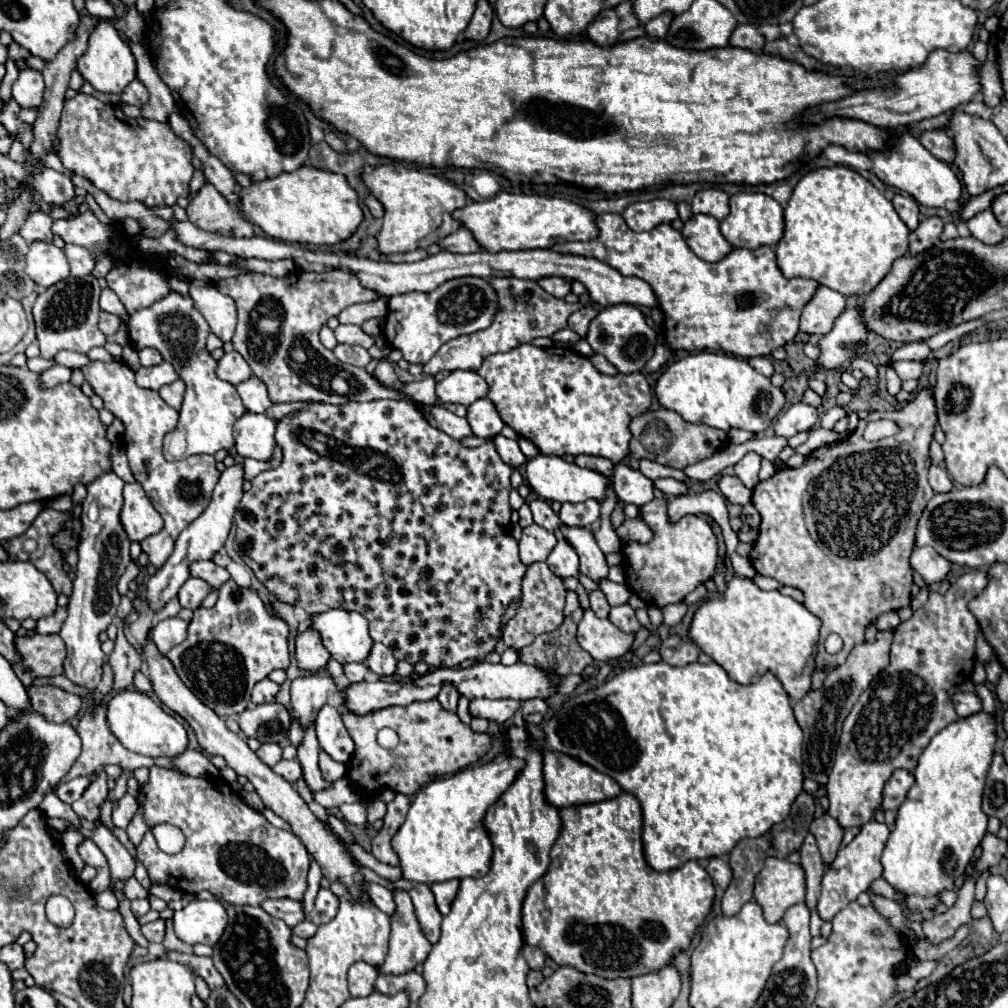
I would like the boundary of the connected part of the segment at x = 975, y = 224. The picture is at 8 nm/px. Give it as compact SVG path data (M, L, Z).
M983 210L979 212L977 216L973 216L969 222L967 222L973 238L985 242L985 244L999 244L1007 238L1003 226L997 222L997 218L993 216L991 210Z

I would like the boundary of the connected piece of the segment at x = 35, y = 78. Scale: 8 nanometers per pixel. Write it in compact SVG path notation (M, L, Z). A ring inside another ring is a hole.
M31 68L19 72L17 82L13 84L13 98L21 108L37 108L43 100L43 76Z

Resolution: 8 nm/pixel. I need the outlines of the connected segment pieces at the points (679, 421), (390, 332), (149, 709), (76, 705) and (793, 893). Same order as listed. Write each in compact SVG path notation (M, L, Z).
M659 408L659 410L647 410L645 414L631 420L631 434L633 440L629 444L633 458L647 458L671 468L687 468L691 464L697 464L709 456L713 456L717 450L721 450L727 444L727 432L709 428L705 424L689 424L677 412Z
M477 276L453 278L433 292L409 292L391 296L383 336L391 348L403 352L403 358L407 362L425 364L451 338L489 328L497 310L497 292L487 280Z
M121 690L107 702L107 722L111 726L111 732L119 738L119 742L125 748L145 756L173 758L187 748L185 728L169 712L165 712L153 698L137 690Z
M31 686L29 688L31 708L45 716L49 722L67 722L81 710L81 696L69 694L55 686Z
M767 858L755 878L755 902L763 908L769 924L777 924L785 910L805 898L805 872L799 864L779 858Z

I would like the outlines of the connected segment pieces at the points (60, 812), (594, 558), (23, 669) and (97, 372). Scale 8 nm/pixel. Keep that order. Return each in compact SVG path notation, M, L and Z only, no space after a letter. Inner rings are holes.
M53 792L43 798L43 802L39 804L39 810L41 810L47 818L65 818L65 820L77 818L75 812L73 812L73 808L71 808L69 804L61 802Z
M561 526L561 532L579 554L579 572L589 576L597 584L605 580L609 564L605 560L605 554L597 546L593 532L589 532L589 528L565 528L565 526Z
M33 634L29 638L19 636L15 640L23 660L21 664L13 664L13 670L27 688L31 686L31 680L35 676L55 676L63 672L65 644L61 644L61 638L57 634Z
M91 362L81 368L85 380L93 386L105 402L105 408L113 412L125 424L125 450L135 480L143 486L151 498L155 510L161 514L165 526L159 534L153 534L141 542L143 552L155 568L161 568L173 552L175 538L199 516L211 502L213 488L219 480L213 456L189 456L179 462L167 462L163 458L163 436L179 422L179 412L171 408L157 392L137 388L133 370L125 362Z

